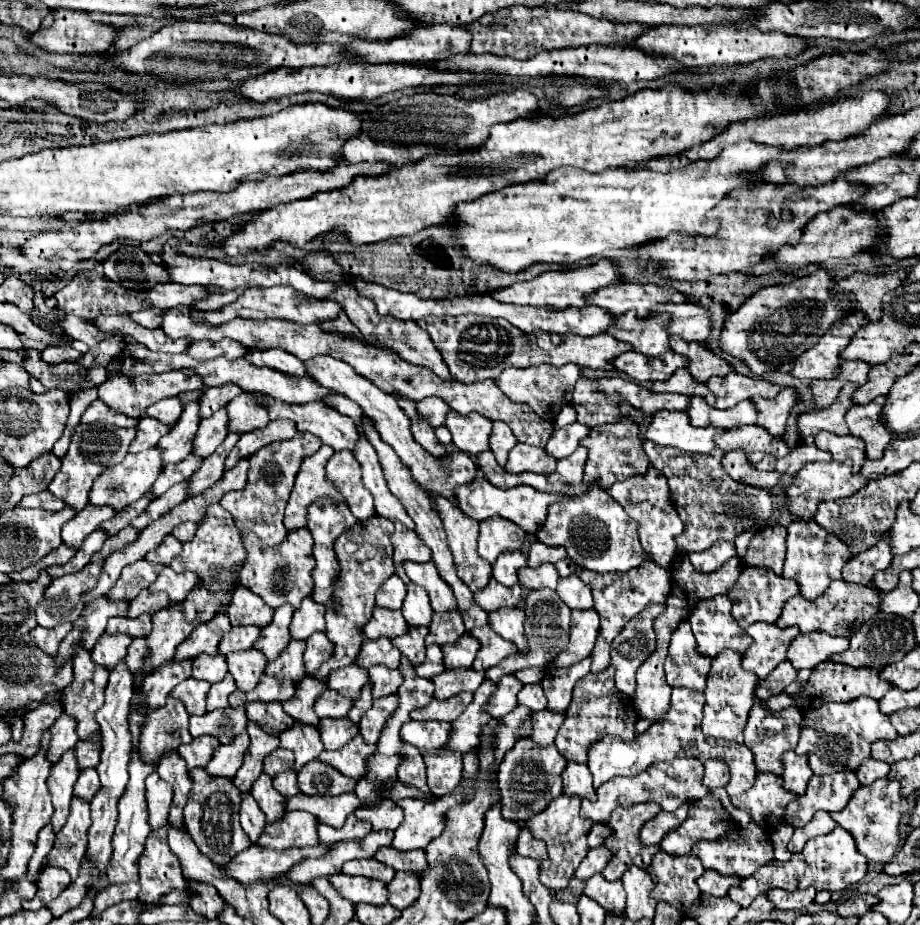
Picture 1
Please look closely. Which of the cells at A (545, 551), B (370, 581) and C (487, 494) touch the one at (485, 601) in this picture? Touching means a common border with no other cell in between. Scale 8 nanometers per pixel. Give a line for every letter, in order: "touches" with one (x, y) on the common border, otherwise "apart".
A: apart
B: apart
C: apart

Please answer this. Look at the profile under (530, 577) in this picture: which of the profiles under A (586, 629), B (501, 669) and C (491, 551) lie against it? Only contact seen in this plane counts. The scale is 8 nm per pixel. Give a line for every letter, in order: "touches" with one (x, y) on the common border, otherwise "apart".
A: apart
B: touches (543, 587)
C: apart

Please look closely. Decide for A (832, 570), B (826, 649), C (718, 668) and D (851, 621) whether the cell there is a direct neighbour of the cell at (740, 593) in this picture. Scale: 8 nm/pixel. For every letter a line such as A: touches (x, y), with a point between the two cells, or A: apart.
A: touches (793, 581)
B: apart
C: apart
D: touches (783, 606)

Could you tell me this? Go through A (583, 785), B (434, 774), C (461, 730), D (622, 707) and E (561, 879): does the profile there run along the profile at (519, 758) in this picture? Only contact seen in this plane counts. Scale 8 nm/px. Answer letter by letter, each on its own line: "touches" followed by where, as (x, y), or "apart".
A: touches (561, 776)
B: apart
C: apart
D: touches (561, 753)
E: touches (545, 808)

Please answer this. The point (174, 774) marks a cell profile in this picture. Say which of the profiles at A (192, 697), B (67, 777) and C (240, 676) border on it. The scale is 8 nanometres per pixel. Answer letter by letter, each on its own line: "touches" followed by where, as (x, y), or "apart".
A: apart
B: apart
C: apart

